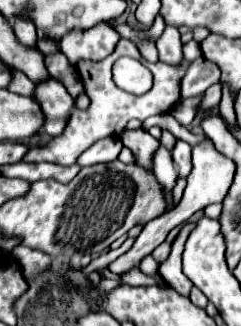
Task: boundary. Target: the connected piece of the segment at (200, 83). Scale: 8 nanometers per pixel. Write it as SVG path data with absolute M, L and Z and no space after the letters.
M198 57L190 63L186 77L182 79L182 97L194 97L204 93L210 85L220 81L220 69L216 63Z

